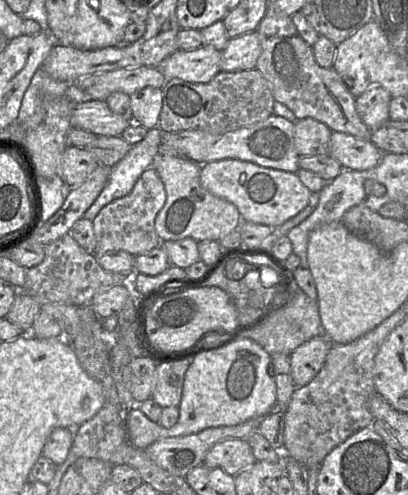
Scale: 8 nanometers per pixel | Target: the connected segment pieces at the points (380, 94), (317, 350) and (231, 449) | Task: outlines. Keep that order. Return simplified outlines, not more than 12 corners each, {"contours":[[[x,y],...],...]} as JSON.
{"contours":[[[372,85],[356,98],[368,128],[390,119],[390,93]],[[310,339],[290,356],[295,387],[320,371],[332,343]],[[246,439],[212,446],[203,465],[235,476],[256,459]]]}

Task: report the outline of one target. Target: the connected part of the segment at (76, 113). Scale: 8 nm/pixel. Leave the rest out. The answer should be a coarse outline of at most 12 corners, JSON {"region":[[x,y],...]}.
{"region":[[105,101],[77,103],[72,127],[95,135],[121,136],[134,122]]}

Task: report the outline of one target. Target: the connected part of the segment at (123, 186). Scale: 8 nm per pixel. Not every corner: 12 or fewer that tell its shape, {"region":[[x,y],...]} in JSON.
{"region":[[162,131],[142,141],[110,168],[106,186],[85,212],[93,221],[103,207],[128,195],[153,165]]}

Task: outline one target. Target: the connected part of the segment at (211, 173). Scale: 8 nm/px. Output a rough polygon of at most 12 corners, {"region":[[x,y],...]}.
{"region":[[232,158],[200,183],[242,221],[273,228],[312,193],[297,173]]}

